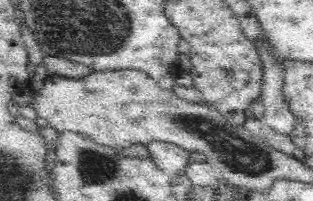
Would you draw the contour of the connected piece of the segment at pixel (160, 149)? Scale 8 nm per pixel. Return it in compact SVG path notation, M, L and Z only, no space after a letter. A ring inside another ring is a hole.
M152 140L146 144L149 157L168 174L184 175L189 154L181 146L172 142Z

